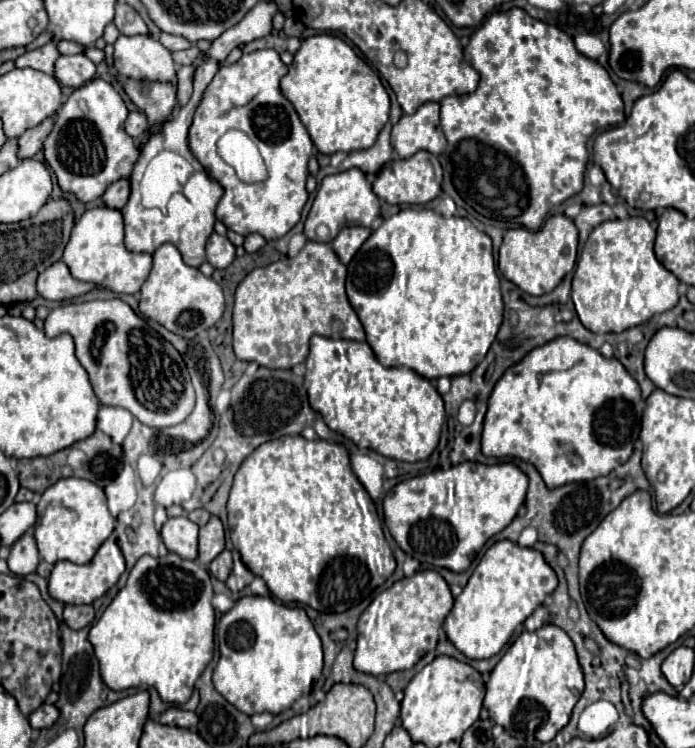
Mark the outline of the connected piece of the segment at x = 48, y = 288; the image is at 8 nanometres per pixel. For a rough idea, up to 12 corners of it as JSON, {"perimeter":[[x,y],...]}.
{"perimeter":[[54,262],[38,276],[42,298],[82,296],[92,284],[74,280],[64,262]]}

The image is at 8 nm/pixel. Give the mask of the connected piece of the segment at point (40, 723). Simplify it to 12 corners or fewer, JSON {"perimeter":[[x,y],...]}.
{"perimeter":[[42,704],[30,714],[30,726],[50,728],[58,718],[58,708]]}

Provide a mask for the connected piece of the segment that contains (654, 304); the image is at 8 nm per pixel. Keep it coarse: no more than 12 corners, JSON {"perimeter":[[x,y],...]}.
{"perimeter":[[646,218],[596,226],[572,300],[596,334],[678,304]]}

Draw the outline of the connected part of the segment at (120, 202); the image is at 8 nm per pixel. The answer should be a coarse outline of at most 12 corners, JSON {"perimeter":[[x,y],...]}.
{"perimeter":[[128,180],[114,182],[102,196],[104,206],[122,210],[130,196]]}

